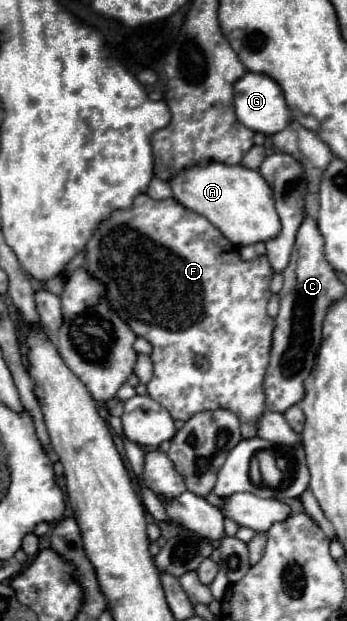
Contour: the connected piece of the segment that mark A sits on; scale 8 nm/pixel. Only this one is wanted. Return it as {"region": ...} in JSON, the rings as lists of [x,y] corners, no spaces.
{"region":[[[209,162],[207,166],[195,164],[177,172],[169,184],[177,202],[205,216],[225,238],[235,242],[235,246],[267,242],[267,238],[279,234],[279,216],[275,214],[273,194],[259,170],[245,168],[243,164],[229,166],[223,162]]]}

